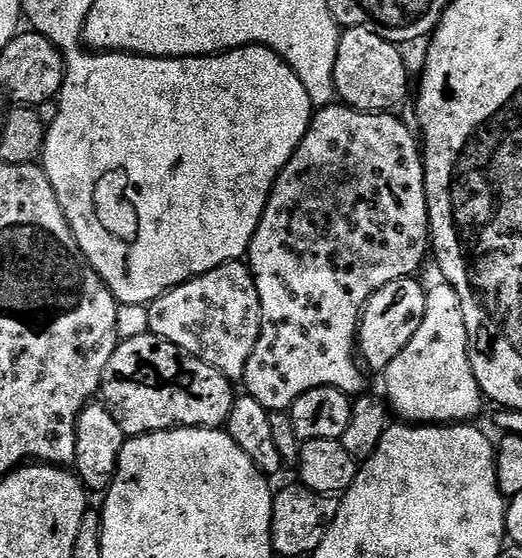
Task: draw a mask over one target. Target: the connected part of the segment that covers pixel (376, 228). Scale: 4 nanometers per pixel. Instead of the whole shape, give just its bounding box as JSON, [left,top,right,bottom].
[241,104,431,411]

